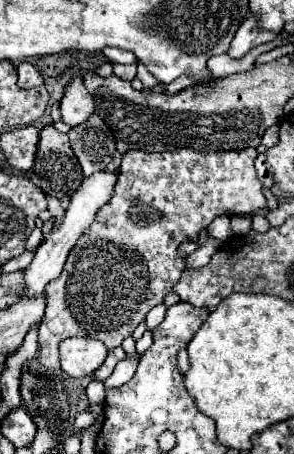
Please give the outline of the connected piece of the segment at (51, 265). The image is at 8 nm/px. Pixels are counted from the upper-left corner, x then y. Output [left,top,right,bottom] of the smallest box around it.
[25,171,117,297]

